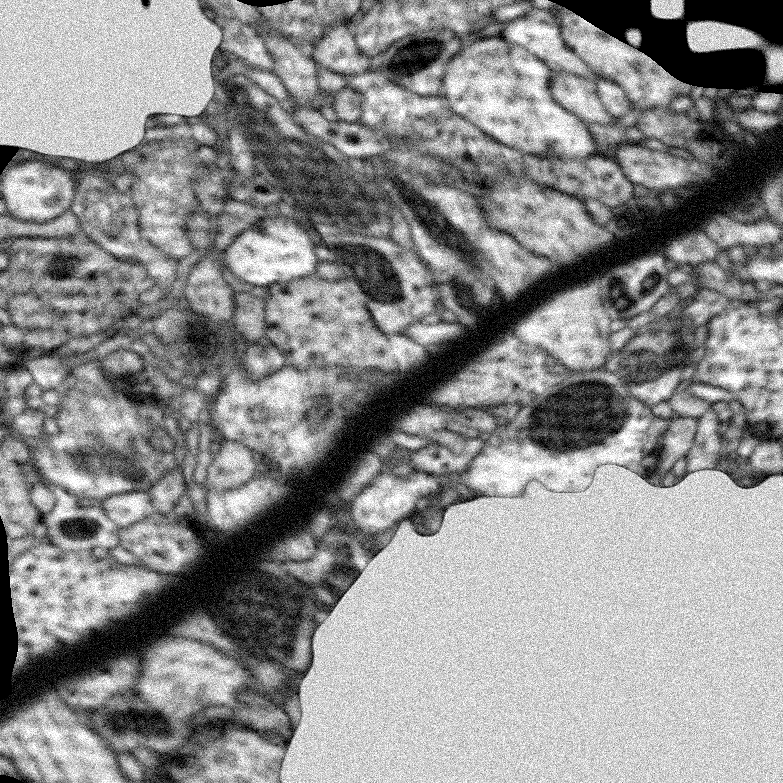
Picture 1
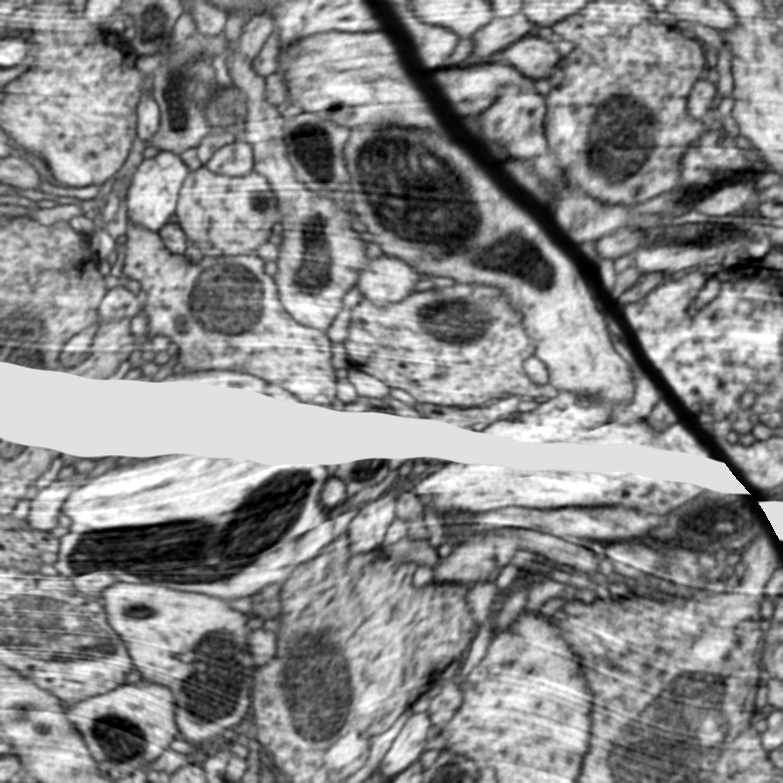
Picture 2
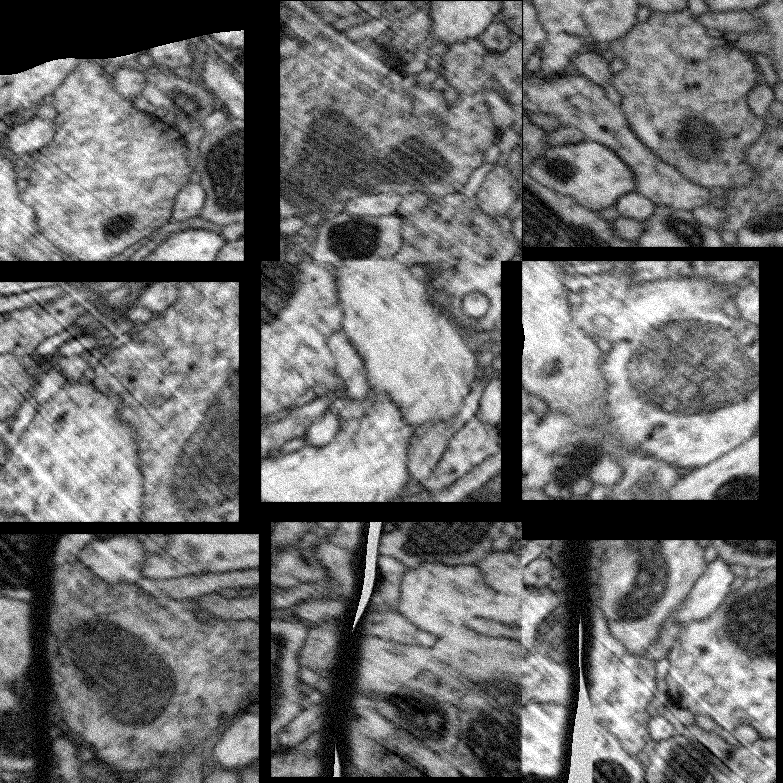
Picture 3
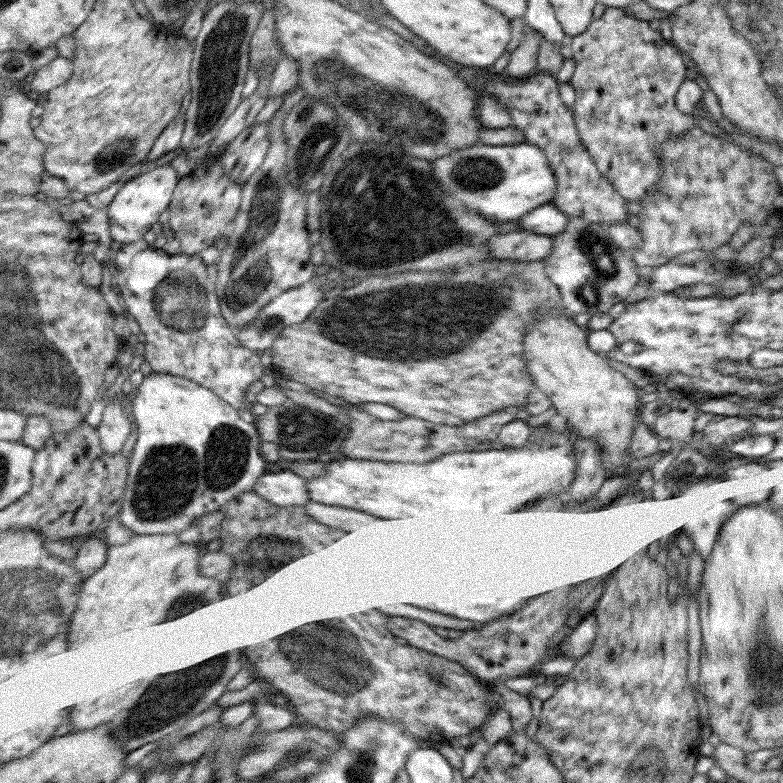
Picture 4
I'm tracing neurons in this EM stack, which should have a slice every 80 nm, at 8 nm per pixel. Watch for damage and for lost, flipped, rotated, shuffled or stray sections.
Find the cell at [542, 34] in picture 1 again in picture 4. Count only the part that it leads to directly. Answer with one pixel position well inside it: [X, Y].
[540, 15]

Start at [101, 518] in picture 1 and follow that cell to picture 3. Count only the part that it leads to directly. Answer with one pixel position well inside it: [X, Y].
[348, 241]

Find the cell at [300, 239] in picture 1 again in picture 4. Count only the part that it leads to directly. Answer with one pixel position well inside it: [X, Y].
[138, 207]

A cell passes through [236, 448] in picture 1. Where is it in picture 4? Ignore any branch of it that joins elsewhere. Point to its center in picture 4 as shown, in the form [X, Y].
[116, 427]

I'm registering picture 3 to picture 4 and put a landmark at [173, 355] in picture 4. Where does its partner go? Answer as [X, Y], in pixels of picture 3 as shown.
[559, 687]

